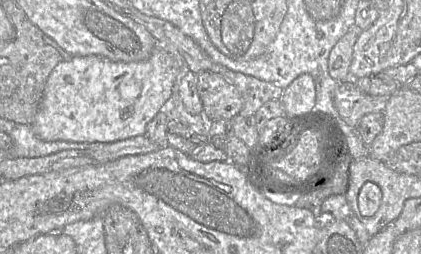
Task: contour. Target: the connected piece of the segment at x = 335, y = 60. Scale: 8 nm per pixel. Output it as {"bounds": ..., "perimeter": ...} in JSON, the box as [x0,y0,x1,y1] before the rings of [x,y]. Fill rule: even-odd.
{"bounds":[328,25,362,81],"perimeter":[[[354,25],[343,35],[330,51],[328,57],[328,72],[337,81],[350,78],[350,65],[353,57],[353,48],[362,29]]]}

